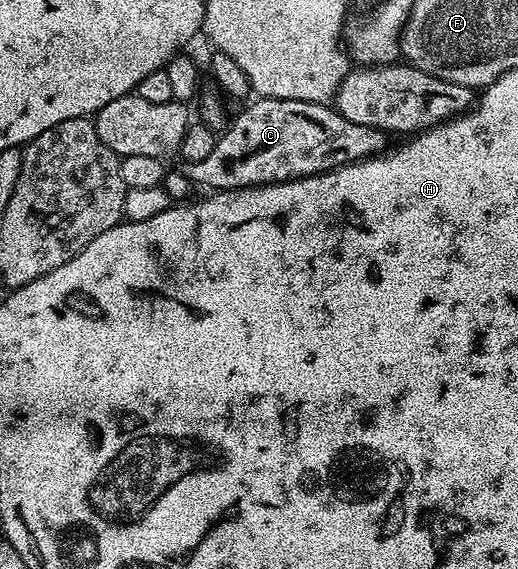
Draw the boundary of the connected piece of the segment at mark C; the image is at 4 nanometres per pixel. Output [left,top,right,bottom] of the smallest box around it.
[181,97,389,192]

